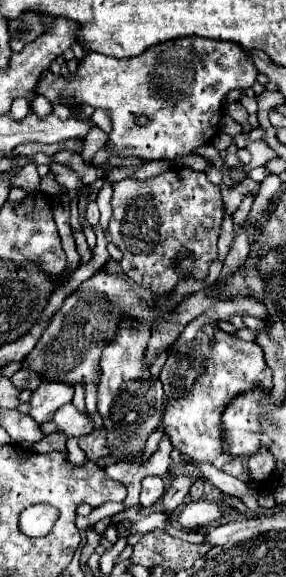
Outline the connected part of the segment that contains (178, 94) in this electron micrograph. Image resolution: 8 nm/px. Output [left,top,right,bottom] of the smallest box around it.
[40,38,256,160]

